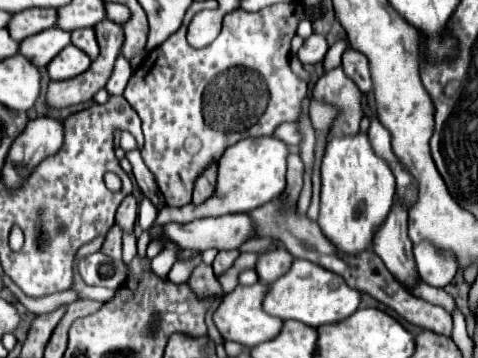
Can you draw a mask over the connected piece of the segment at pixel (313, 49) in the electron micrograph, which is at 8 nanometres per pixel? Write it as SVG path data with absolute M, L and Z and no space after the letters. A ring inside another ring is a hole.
M311 34L303 46L299 48L297 52L297 58L301 60L301 64L315 64L315 62L321 62L323 56L327 52L327 40L321 36L321 34Z

